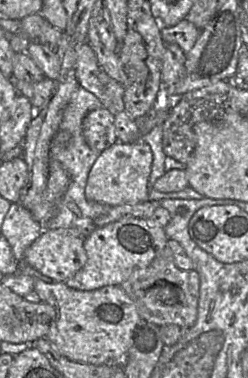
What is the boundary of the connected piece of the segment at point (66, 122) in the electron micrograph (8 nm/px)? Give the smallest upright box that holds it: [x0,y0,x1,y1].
[59,86,102,136]

